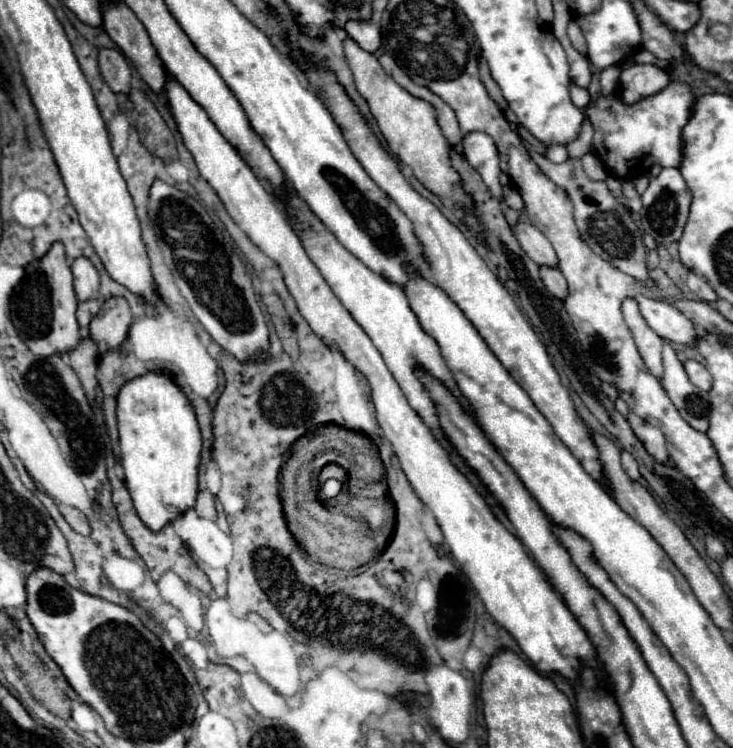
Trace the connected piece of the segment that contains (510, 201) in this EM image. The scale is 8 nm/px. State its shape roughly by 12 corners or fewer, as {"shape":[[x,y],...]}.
{"shape":[[512,185],[504,187],[504,201],[510,209],[524,209],[520,193]]}

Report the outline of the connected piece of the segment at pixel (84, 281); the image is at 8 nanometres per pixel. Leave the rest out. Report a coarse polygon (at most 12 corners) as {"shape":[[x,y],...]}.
{"shape":[[90,259],[72,261],[78,301],[90,299],[100,287],[100,273]]}

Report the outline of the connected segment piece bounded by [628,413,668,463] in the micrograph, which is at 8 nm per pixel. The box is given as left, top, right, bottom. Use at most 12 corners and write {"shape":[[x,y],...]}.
{"shape":[[636,413],[628,415],[634,435],[656,461],[666,463],[664,433]]}

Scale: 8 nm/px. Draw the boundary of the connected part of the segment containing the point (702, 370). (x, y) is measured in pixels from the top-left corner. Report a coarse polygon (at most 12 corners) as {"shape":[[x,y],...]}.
{"shape":[[686,361],[684,369],[698,389],[710,391],[712,377],[698,361]]}

